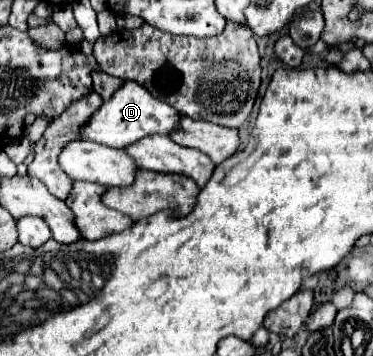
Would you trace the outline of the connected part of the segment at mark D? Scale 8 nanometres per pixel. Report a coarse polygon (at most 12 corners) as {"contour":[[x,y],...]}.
{"contour":[[125,81],[79,127],[109,147],[177,129],[177,111]]}

